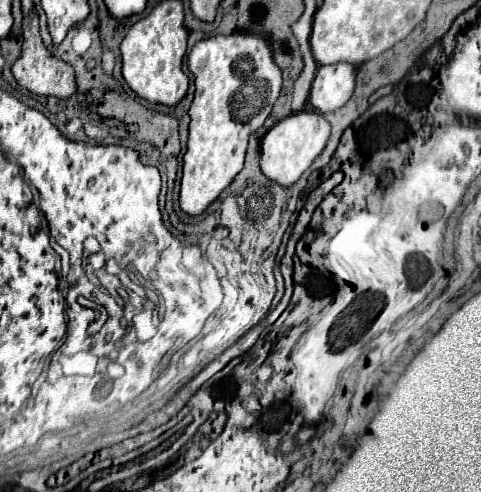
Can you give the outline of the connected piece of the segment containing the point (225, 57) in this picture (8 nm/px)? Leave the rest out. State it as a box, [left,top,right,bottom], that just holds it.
[181,32,281,216]

